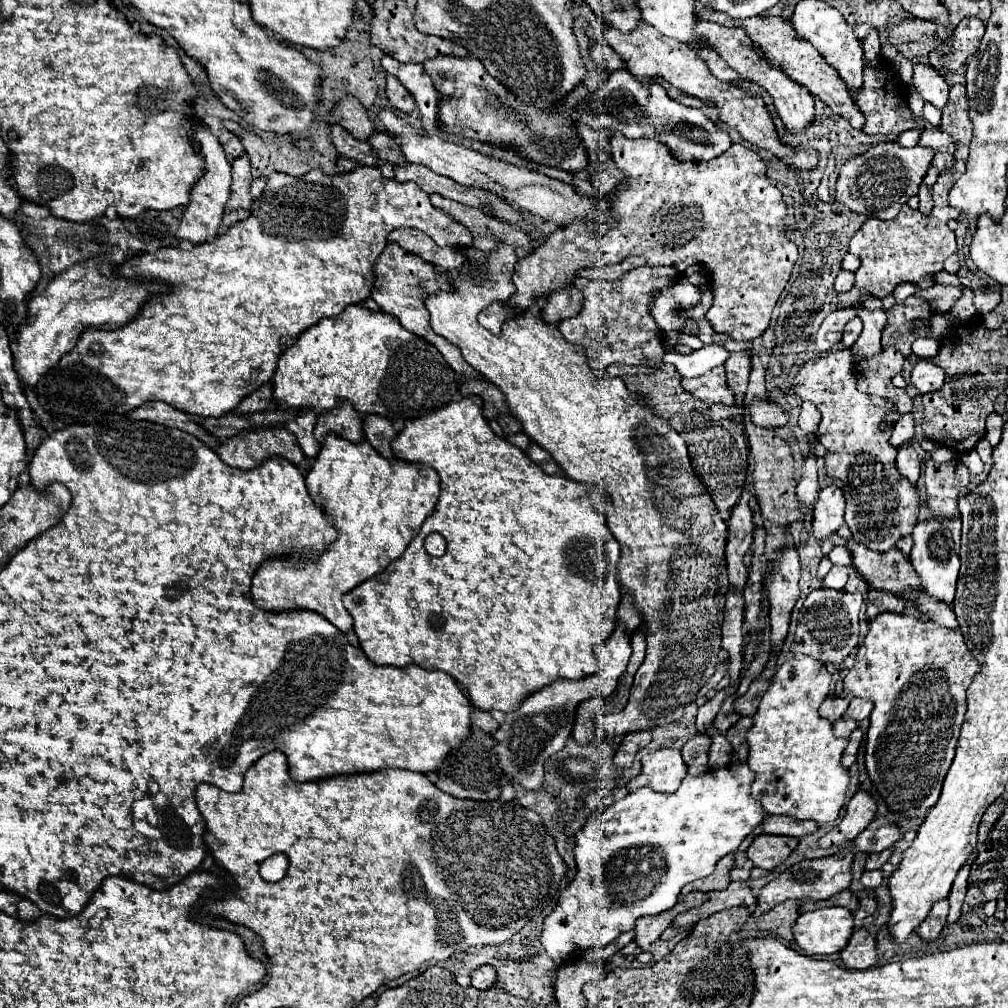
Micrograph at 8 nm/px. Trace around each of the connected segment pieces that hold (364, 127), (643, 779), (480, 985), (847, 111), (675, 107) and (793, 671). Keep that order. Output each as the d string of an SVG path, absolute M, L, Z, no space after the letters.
M343 99L333 113L329 113L329 123L341 125L347 133L351 133L359 141L367 141L371 133L375 133L375 123L369 119L363 105L357 99Z
M659 749L655 753L643 755L641 773L627 783L629 791L639 787L651 787L661 793L673 793L679 789L683 777L687 775L687 765L677 749Z
M483 965L471 973L471 987L485 991L485 989L491 989L495 985L495 979L497 979L495 969L491 965Z
M715 13L715 17L717 19L713 19L713 21L721 23L721 25L741 27L751 37L751 41L763 51L763 55L765 55L765 59L769 59L769 63L783 67L787 71L787 75L791 75L793 81L799 81L799 85L807 87L815 97L819 97L825 105L829 105L833 109L833 113L841 115L845 121L849 121L851 127L855 127L855 129L865 127L865 117L863 117L861 109L855 107L855 101L853 101L847 85L839 77L839 73L827 65L827 61L819 55L819 51L811 43L807 43L805 39L799 39L795 35L795 29L787 19L783 19L783 17L733 19L733 17L723 15L723 13Z
M627 69L613 71L607 83L583 99L573 111L577 125L585 123L595 129L621 131L629 139L655 139L663 143L679 161L711 161L731 147L727 131L719 129L699 109L669 99L667 91L657 83L641 83Z
M805 655L793 657L777 669L773 685L753 715L755 723L747 733L747 763L755 771L751 795L761 801L769 815L787 815L817 823L829 823L839 817L849 787L849 769L841 765L841 755L849 739L835 737L831 721L819 715L819 705L827 697L829 685L831 675L823 663Z

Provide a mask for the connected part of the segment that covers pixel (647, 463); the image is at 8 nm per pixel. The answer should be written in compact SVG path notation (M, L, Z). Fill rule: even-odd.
M499 247L499 251L487 255L489 261L485 281L473 285L455 273L447 273L455 281L453 291L439 291L439 295L427 297L425 305L431 313L431 325L435 333L461 349L465 361L475 371L479 371L487 381L495 383L505 393L507 405L521 421L523 431L529 435L529 439L551 453L569 479L609 495L609 521L627 521L619 541L629 547L629 553L635 559L635 571L629 573L629 581L625 585L635 607L641 611L643 623L647 625L647 655L635 673L627 707L621 713L597 719L607 735L607 741L623 737L629 731L645 731L657 725L673 723L675 719L681 719L685 705L695 701L697 691L707 683L717 665L725 599L729 593L725 561L727 525L721 519L711 495L707 495L707 491L697 491L705 487L691 467L683 437L661 417L655 417L649 405L645 405L643 397L629 393L623 379L595 377L587 365L583 349L565 341L557 327L547 327L547 323L539 319L539 311L527 311L521 317L511 317L505 321L501 335L493 335L477 323L477 315L483 307L495 302L506 305L516 292L511 281L517 263L515 247ZM639 567L647 569L647 579L637 575Z

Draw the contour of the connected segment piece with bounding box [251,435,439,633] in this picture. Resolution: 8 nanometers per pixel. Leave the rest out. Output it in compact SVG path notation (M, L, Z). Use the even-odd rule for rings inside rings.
M329 435L305 483L315 505L323 509L337 529L337 541L325 555L311 561L301 557L267 561L253 577L251 599L261 611L269 613L297 609L315 611L339 631L347 633L353 627L353 619L341 605L341 597L385 571L391 561L403 555L409 541L435 509L439 499L439 475L419 463L387 461L367 441L353 445Z

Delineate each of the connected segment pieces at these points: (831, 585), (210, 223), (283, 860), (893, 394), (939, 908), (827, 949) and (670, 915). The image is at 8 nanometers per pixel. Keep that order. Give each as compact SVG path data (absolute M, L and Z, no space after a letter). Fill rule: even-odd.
M833 565L833 569L823 579L823 585L827 589L839 589L841 591L845 587L845 583L847 583L847 577L849 577L849 569L847 567Z
M197 121L195 127L197 127L195 137L197 137L197 141L201 145L203 155L205 155L205 167L207 167L207 171L191 187L189 205L183 211L183 219L181 219L181 225L179 225L177 233L175 233L175 237L177 237L177 241L191 241L191 243L199 245L199 243L207 243L207 241L215 239L217 229L221 225L221 219L223 219L223 213L225 213L225 203L227 203L229 191L231 191L231 163L227 161L219 139L209 133L207 125L203 121Z
M277 853L277 855L273 855L273 857L269 857L269 859L265 859L265 861L261 863L259 875L261 875L265 881L275 883L275 881L279 881L279 879L285 877L287 865L289 865L287 857L285 857L283 853Z
M895 347L883 349L879 355L863 363L855 363L853 371L855 371L857 387L865 393L891 399L895 401L895 409L899 413L909 413L913 407L909 393L891 385L891 377L903 369L903 363L905 363L905 357L899 351L895 351Z
M943 899L943 901L937 901L933 905L933 909L929 911L927 919L919 925L919 935L925 939L925 941L933 941L939 937L941 929L945 927L947 923L947 913L949 913L949 901Z
M847 907L803 913L795 927L795 941L807 955L833 955L843 951L853 935L853 911Z
M665 911L663 915L655 915L655 917L643 917L639 919L637 927L635 927L635 941L639 943L641 949L647 949L653 941L659 939L659 935L666 930L666 928L673 923L675 919L675 911Z

